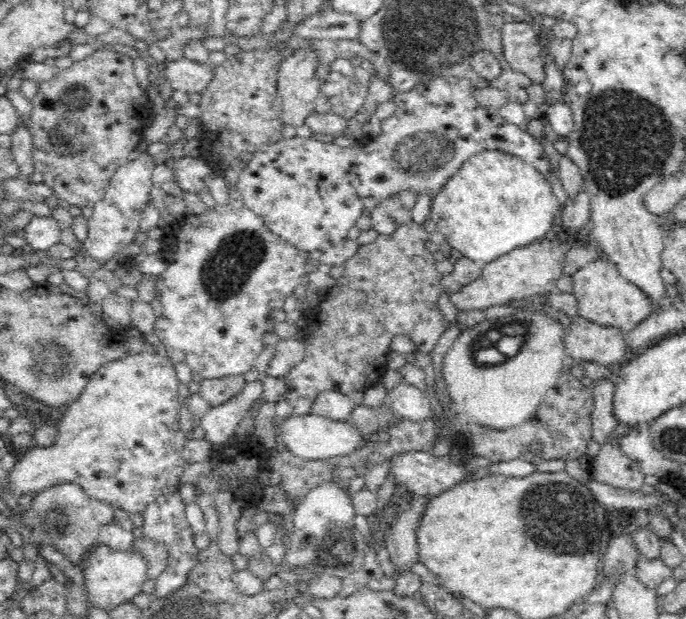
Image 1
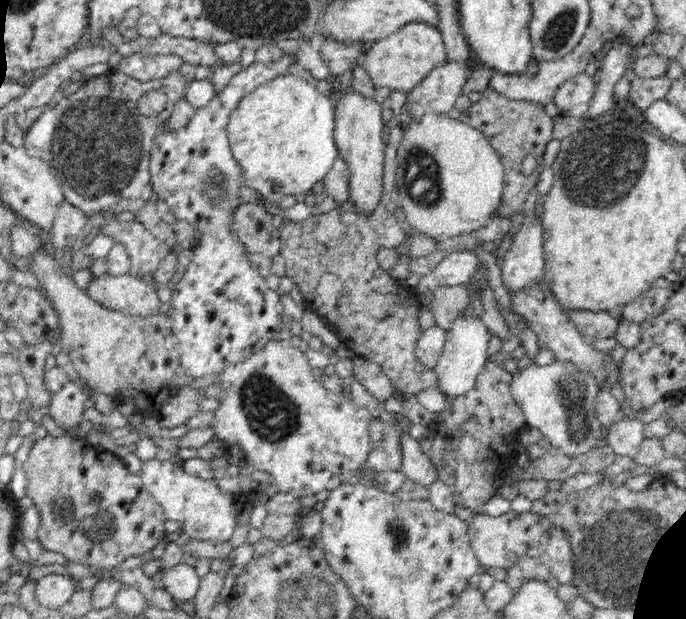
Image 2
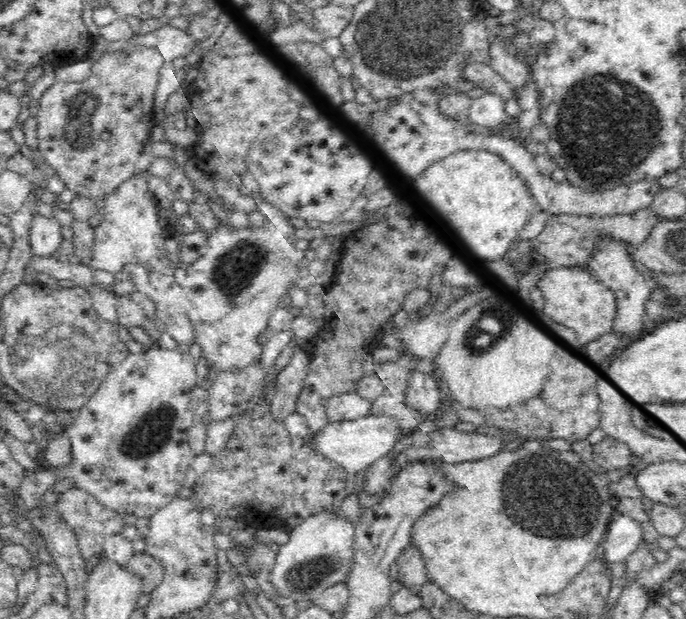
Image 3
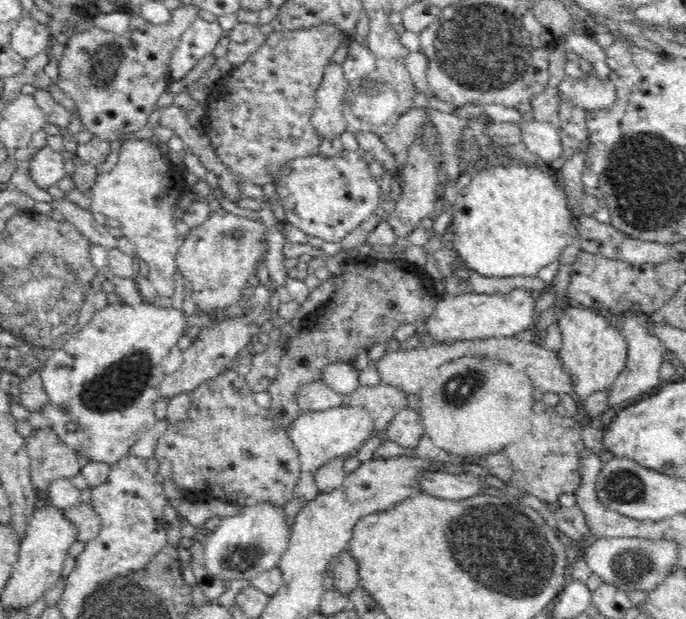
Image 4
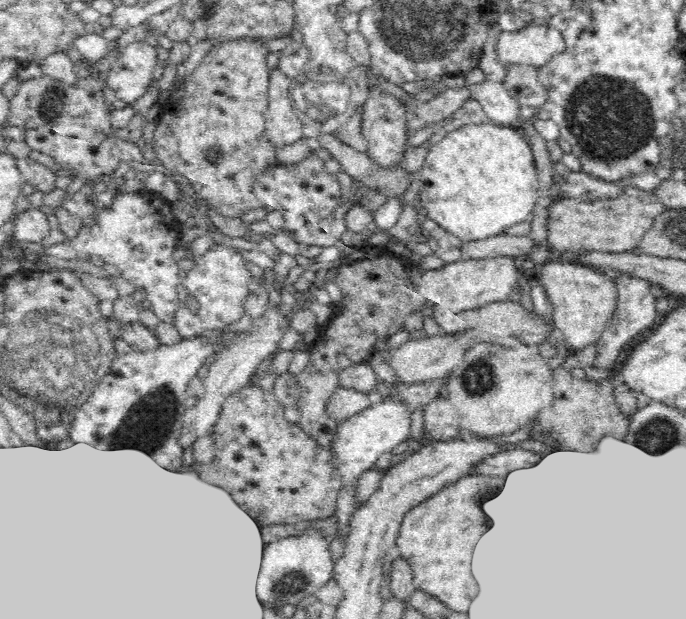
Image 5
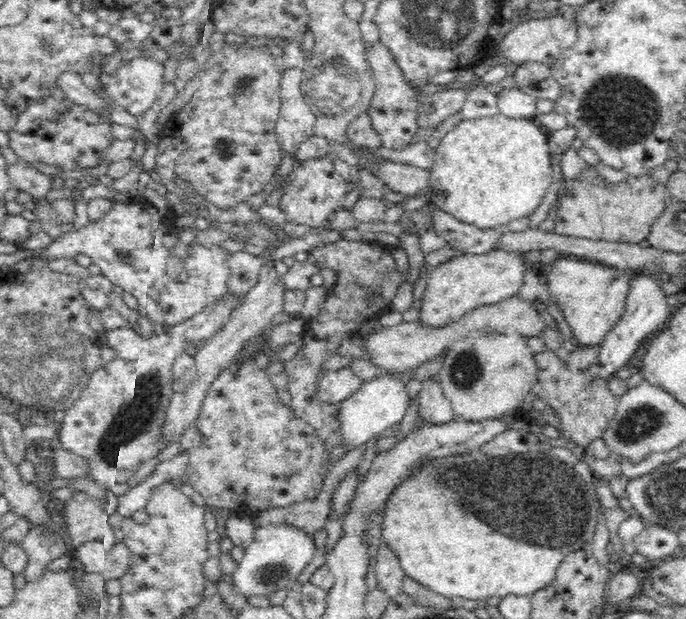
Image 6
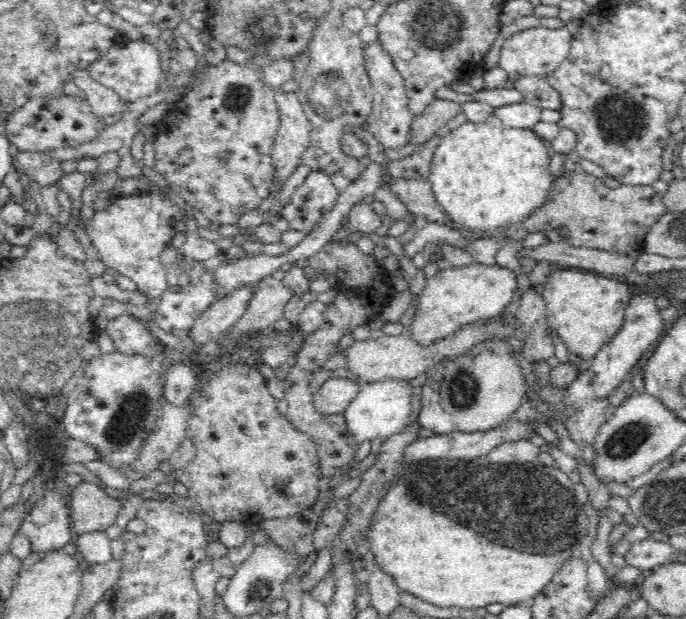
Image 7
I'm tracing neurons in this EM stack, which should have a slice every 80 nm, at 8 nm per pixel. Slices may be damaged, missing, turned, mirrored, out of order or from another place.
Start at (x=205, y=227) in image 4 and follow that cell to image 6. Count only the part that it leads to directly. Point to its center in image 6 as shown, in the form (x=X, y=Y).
(x=207, y=280)

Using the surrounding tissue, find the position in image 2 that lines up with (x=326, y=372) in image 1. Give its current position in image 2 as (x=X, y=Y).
(x=398, y=344)

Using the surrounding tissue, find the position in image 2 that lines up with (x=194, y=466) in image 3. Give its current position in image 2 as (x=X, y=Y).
(x=441, y=506)

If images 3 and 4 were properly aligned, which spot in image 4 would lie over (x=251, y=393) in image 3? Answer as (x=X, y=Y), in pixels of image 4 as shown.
(x=225, y=366)

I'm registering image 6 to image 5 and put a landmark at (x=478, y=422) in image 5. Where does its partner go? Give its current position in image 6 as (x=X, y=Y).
(x=469, y=406)

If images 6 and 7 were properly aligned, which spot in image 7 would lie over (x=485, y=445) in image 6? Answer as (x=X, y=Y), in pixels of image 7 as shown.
(x=483, y=456)

